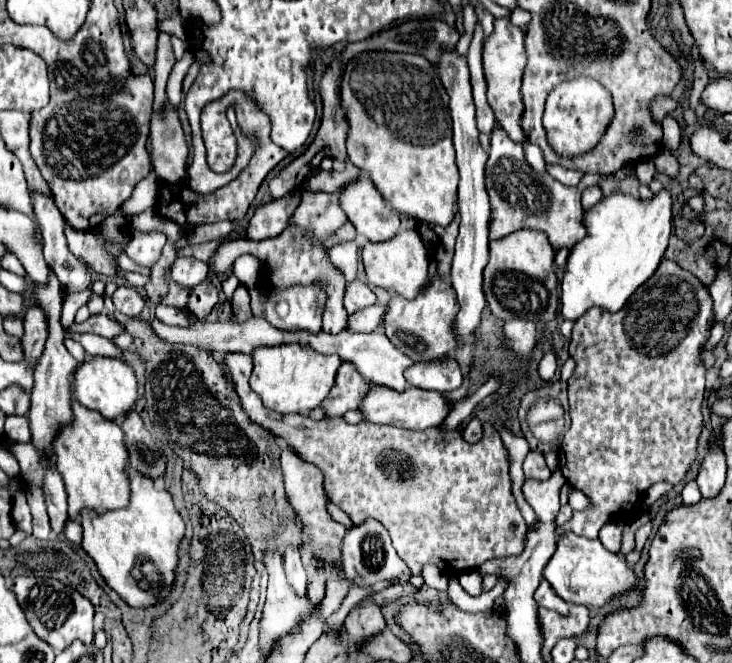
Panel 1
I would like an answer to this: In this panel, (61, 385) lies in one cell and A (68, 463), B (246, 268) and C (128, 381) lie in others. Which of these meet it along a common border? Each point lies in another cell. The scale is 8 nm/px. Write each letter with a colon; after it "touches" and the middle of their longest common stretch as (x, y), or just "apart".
A: touches (62, 427)
B: apart
C: touches (70, 381)

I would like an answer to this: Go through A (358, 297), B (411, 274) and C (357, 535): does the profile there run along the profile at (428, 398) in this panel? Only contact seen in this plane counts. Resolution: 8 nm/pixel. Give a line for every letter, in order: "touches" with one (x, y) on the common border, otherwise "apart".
A: apart
B: apart
C: apart

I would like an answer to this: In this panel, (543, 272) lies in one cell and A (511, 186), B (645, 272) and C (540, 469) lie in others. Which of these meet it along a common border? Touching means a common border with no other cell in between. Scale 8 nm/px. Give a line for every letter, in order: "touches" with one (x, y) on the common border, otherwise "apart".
A: touches (531, 229)
B: touches (558, 300)
C: apart

